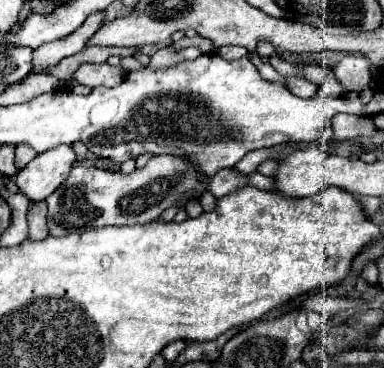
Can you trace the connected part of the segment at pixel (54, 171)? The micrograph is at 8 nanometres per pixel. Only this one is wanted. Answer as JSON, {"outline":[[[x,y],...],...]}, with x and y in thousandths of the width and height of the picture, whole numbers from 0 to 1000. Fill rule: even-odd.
{"outline":[[[146,397],[109,418],[99,418],[63,462],[42,473],[42,500],[52,522],[83,543],[120,543],[125,527],[146,516],[182,473],[188,446],[198,440],[198,418],[188,397]]]}

